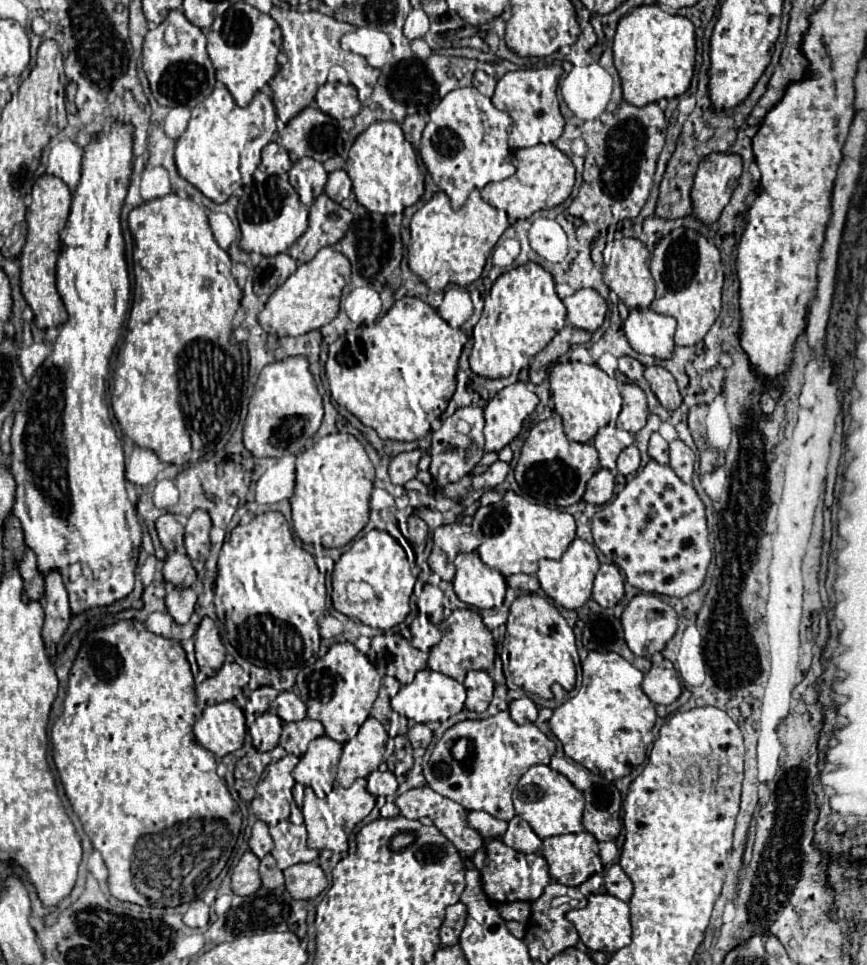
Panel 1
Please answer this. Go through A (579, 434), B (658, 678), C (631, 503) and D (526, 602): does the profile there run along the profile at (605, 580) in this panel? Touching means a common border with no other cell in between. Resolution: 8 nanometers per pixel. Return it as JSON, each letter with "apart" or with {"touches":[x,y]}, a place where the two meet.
{"A":"apart","B":"apart","C":{"touches":[620,570]},"D":"apart"}

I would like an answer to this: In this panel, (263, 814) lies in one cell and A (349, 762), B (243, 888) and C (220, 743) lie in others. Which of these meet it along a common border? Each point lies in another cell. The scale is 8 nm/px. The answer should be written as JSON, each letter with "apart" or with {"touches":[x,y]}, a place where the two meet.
{"A":"apart","B":"apart","C":"apart"}

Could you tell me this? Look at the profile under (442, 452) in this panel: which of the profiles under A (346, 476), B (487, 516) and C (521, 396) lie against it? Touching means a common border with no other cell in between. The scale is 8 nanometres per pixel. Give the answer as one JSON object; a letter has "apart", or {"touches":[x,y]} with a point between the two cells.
{"A":"apart","B":"apart","C":{"touches":[482,430]}}

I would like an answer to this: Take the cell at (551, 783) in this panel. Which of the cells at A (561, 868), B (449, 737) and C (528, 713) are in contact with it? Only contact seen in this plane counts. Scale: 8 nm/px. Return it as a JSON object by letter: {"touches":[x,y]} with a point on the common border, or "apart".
{"A":{"touches":[563,833]},"B":{"touches":[519,780]},"C":"apart"}

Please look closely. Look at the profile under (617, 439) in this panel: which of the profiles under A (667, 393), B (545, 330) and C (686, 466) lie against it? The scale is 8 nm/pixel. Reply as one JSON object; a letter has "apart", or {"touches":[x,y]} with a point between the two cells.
{"A":"apart","B":"apart","C":"apart"}

